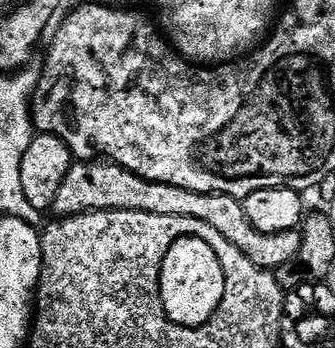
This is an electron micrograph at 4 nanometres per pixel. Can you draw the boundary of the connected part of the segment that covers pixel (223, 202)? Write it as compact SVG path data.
M99 159L73 163L72 169L66 174L62 186L58 186L58 194L54 198L51 211L57 217L77 216L83 212L145 212L146 214L162 214L174 218L198 218L198 222L206 222L226 242L238 246L254 266L269 270L282 270L286 262L296 259L299 247L302 246L300 228L292 228L289 232L266 234L258 230L246 218L243 203L235 196L218 194L217 192L195 192L182 190L178 186L150 182L130 170L111 162Z

